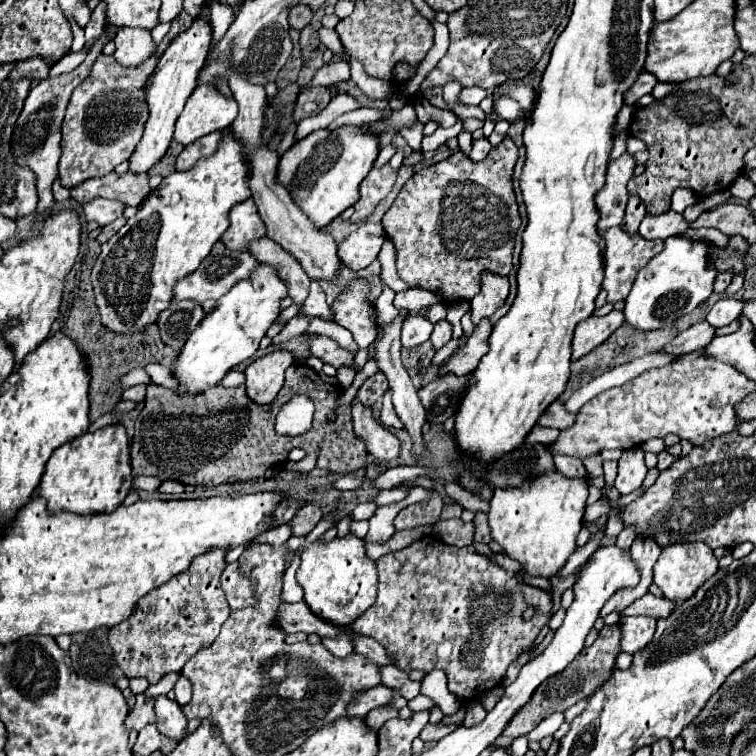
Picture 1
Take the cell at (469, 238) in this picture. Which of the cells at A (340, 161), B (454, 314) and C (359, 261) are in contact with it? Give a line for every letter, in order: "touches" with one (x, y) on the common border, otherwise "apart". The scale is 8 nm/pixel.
A: apart
B: touches (458, 300)
C: touches (383, 229)

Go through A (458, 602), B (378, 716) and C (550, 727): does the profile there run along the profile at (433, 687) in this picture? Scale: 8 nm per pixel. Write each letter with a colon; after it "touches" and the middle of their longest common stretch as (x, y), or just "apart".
A: touches (447, 683)
B: apart
C: apart

